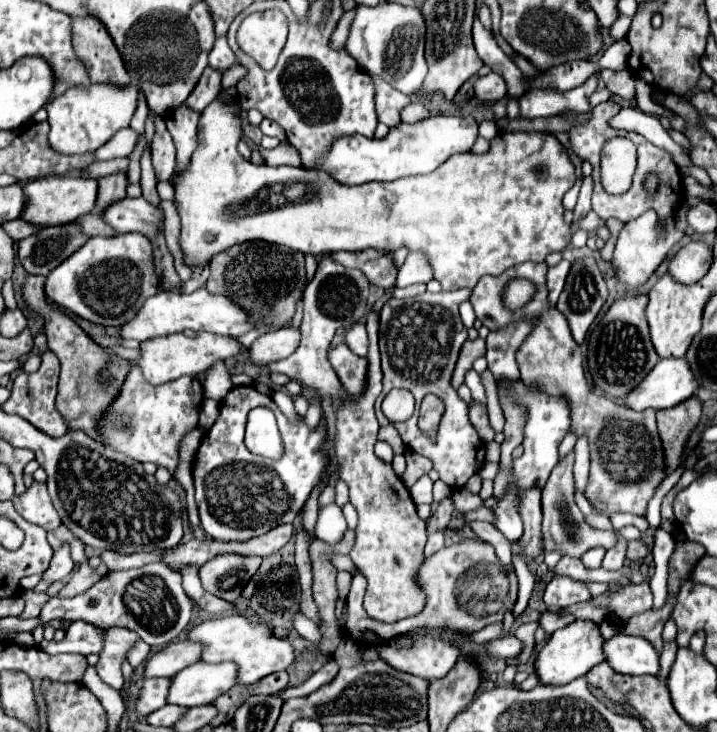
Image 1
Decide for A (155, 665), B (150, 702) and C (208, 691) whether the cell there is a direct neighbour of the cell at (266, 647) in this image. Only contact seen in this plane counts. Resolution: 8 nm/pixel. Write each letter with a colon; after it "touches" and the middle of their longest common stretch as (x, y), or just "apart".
A: touches (196, 643)
B: apart
C: touches (222, 662)

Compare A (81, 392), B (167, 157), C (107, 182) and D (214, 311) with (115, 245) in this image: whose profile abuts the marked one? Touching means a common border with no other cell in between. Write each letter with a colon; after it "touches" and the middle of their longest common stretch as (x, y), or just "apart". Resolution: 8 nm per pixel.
A: touches (48, 300)
B: apart
C: apart
D: touches (139, 309)

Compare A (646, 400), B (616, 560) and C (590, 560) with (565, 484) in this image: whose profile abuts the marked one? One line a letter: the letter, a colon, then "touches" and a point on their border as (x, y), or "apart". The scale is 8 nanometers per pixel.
A: apart
B: touches (615, 543)
C: touches (592, 547)

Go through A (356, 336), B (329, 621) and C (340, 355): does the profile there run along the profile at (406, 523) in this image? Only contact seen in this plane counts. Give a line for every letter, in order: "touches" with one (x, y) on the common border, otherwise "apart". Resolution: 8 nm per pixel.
A: touches (367, 337)
B: touches (354, 542)
C: touches (365, 380)

